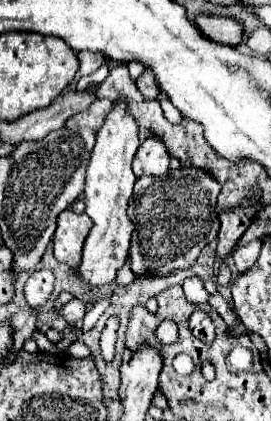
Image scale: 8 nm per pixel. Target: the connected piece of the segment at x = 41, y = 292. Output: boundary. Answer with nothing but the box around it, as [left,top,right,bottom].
[24,270,54,308]

